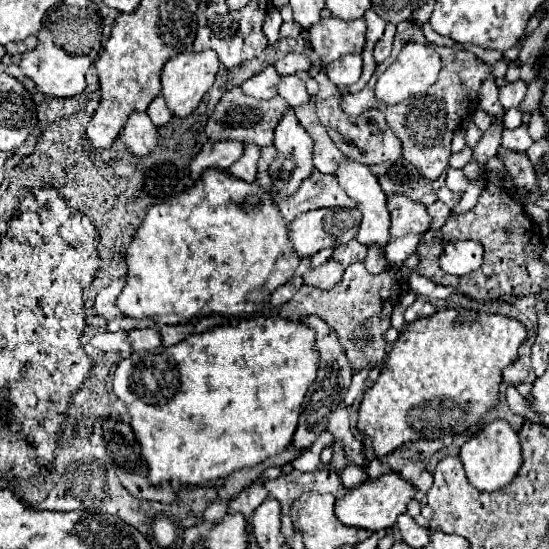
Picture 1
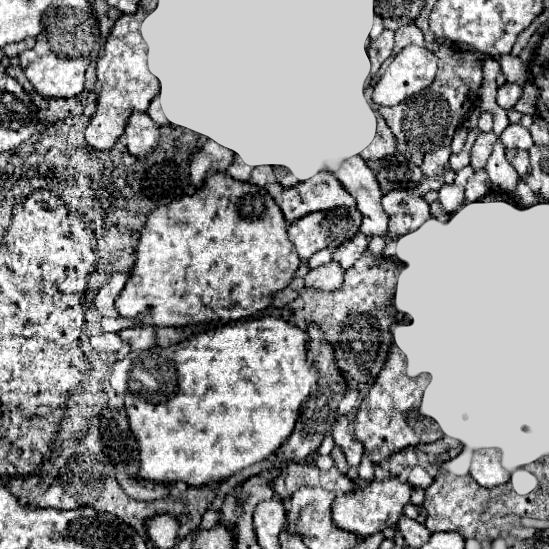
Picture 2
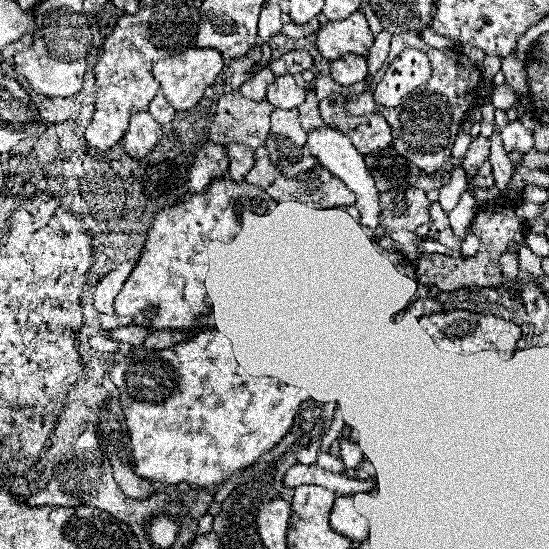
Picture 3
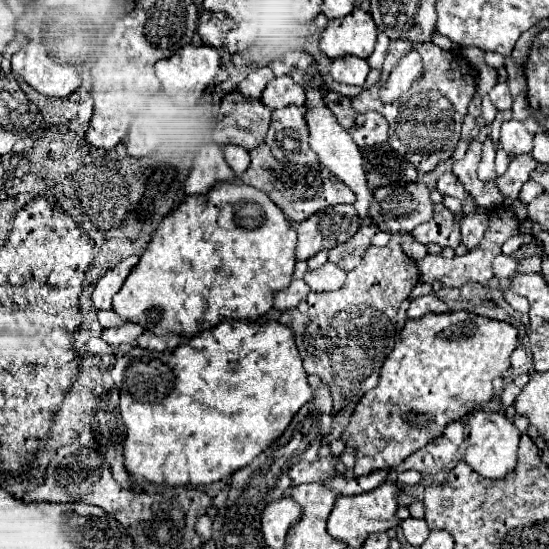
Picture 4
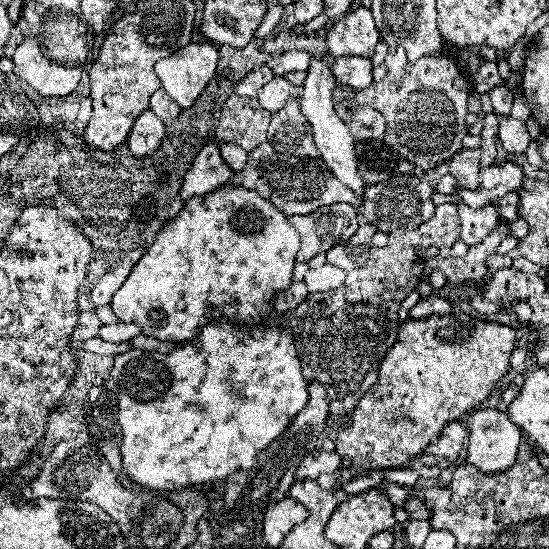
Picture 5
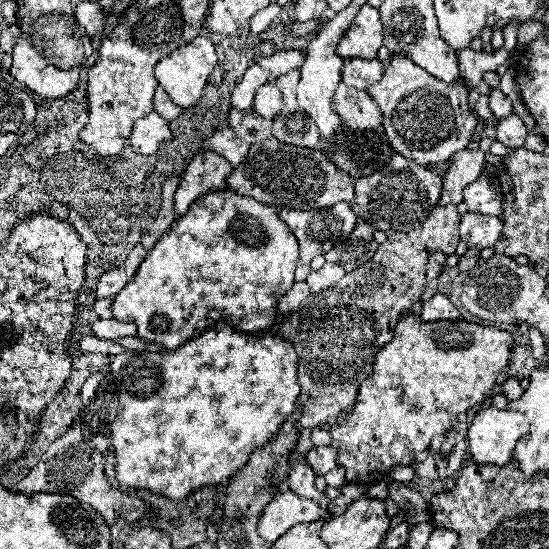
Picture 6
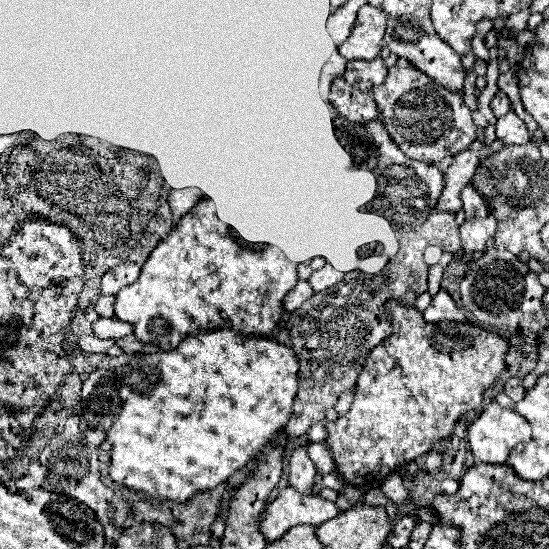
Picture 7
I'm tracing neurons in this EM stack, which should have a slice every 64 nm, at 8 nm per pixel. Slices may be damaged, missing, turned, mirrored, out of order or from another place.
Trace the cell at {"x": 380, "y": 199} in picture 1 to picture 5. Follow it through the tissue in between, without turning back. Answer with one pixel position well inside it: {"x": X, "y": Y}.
{"x": 337, "y": 147}

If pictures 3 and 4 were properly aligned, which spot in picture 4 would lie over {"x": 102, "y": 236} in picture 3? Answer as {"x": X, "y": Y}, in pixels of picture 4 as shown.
{"x": 102, "y": 236}

